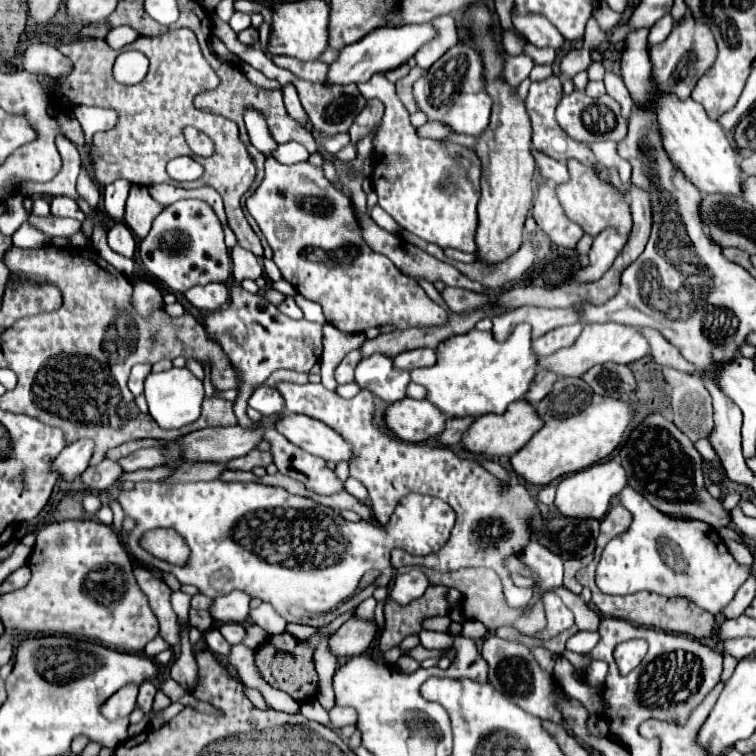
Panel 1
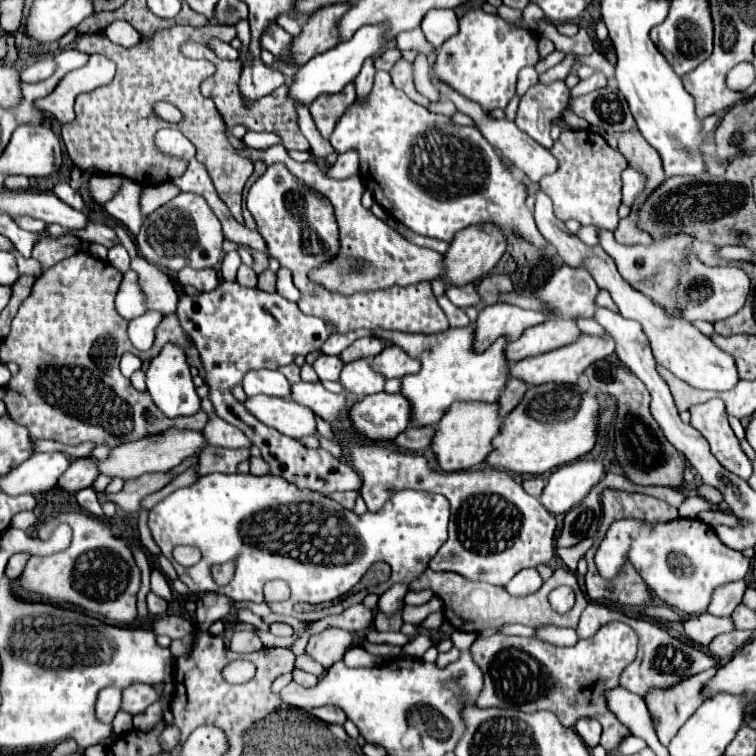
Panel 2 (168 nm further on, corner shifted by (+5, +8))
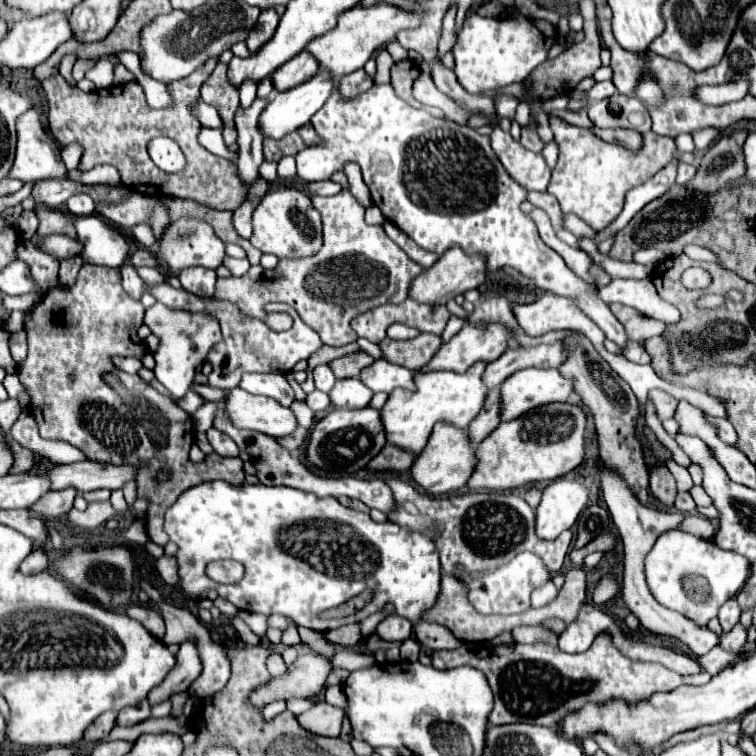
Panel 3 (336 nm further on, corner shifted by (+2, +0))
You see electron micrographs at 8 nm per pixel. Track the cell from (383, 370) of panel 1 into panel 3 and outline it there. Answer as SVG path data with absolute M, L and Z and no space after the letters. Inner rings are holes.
M358 378L338 380L330 390L330 402L334 408L366 408L372 396L372 390L366 390Z

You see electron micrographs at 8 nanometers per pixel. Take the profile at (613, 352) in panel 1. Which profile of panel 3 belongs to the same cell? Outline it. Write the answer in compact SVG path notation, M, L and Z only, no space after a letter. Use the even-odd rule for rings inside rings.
M518 370L500 388L500 422L514 420L544 404L566 402L570 396L572 386L558 370Z

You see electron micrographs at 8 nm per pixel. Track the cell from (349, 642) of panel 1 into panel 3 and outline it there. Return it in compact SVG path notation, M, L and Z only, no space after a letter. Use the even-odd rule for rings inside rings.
M306 652L286 668L284 676L272 678L268 684L252 690L248 704L262 710L276 700L288 702L292 698L314 698L324 688L330 670L332 668L326 658Z

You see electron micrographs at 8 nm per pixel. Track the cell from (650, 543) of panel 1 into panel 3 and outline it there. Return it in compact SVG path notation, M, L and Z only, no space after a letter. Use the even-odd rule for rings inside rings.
M680 530L662 534L646 556L646 582L652 596L662 606L684 614L698 626L706 626L718 616L720 606L742 590L748 576L750 564L746 558Z

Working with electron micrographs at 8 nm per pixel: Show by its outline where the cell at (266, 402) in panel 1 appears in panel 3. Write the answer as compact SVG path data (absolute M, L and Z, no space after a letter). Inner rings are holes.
M244 374L240 380L240 388L248 390L250 394L276 398L282 406L290 406L294 402L294 390L284 374Z

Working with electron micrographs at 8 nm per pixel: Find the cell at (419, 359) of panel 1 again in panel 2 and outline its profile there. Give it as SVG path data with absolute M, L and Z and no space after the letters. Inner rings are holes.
M389 346L371 360L371 368L387 378L403 378L407 374L417 374L421 370L421 362L411 358L403 348Z

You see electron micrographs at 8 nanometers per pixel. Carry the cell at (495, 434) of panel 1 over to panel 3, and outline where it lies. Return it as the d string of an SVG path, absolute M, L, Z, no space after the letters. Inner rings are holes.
M436 424L428 438L428 444L414 458L414 462L410 466L410 476L428 494L450 494L450 492L456 492L462 486L466 486L466 482L474 470L474 464L476 464L474 448L470 446L466 428L458 430L454 426Z

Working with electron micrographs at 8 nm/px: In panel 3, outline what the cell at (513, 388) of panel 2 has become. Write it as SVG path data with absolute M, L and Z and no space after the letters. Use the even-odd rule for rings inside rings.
M490 390L486 394L484 406L478 416L468 426L468 440L470 444L480 444L496 426L498 426L498 410L500 410L500 392Z

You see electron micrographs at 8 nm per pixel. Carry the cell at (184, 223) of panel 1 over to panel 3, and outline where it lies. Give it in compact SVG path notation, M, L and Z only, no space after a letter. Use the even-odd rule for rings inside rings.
M182 218L172 222L172 226L166 228L166 234L162 236L162 240L156 242L156 252L162 264L168 266L172 272L180 272L190 266L204 266L204 268L216 270L224 260L224 242L214 234L214 230L206 222Z

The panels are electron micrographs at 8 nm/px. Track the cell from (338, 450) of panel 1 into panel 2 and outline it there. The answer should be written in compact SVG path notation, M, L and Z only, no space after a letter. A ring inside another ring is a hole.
M247 398L245 408L263 424L279 430L289 438L301 440L305 436L315 436L317 432L315 414L311 414L311 410L299 406L291 398Z

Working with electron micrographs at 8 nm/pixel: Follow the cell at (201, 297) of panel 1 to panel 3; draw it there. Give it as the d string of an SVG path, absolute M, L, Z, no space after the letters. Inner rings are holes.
M190 266L188 270L184 268L180 272L180 284L184 290L196 294L196 296L204 296L210 298L214 296L214 286L216 286L216 272L202 268L202 266Z

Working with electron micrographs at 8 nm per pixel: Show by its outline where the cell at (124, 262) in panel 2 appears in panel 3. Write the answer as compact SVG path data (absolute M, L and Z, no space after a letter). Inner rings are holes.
M126 262L120 268L120 272L122 272L122 286L124 286L124 290L130 294L130 298L140 300L140 296L144 292L144 280L138 276L136 268L130 262Z

